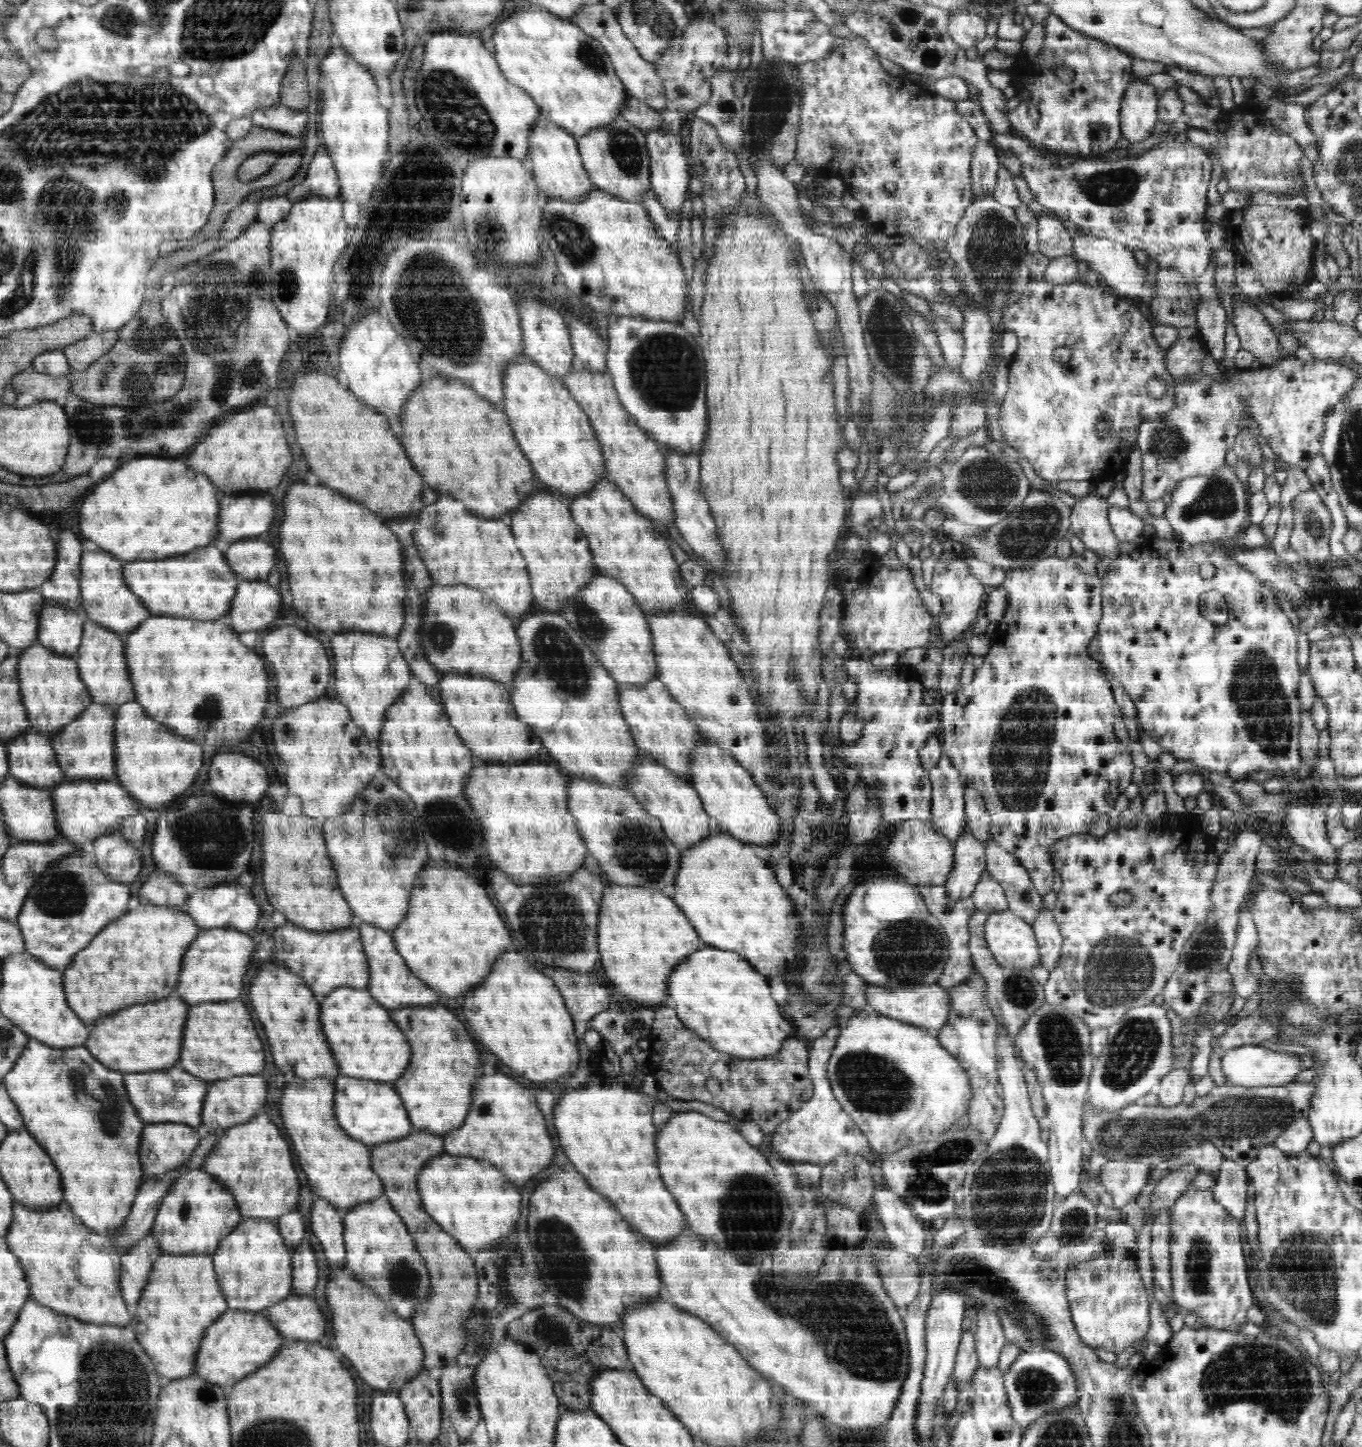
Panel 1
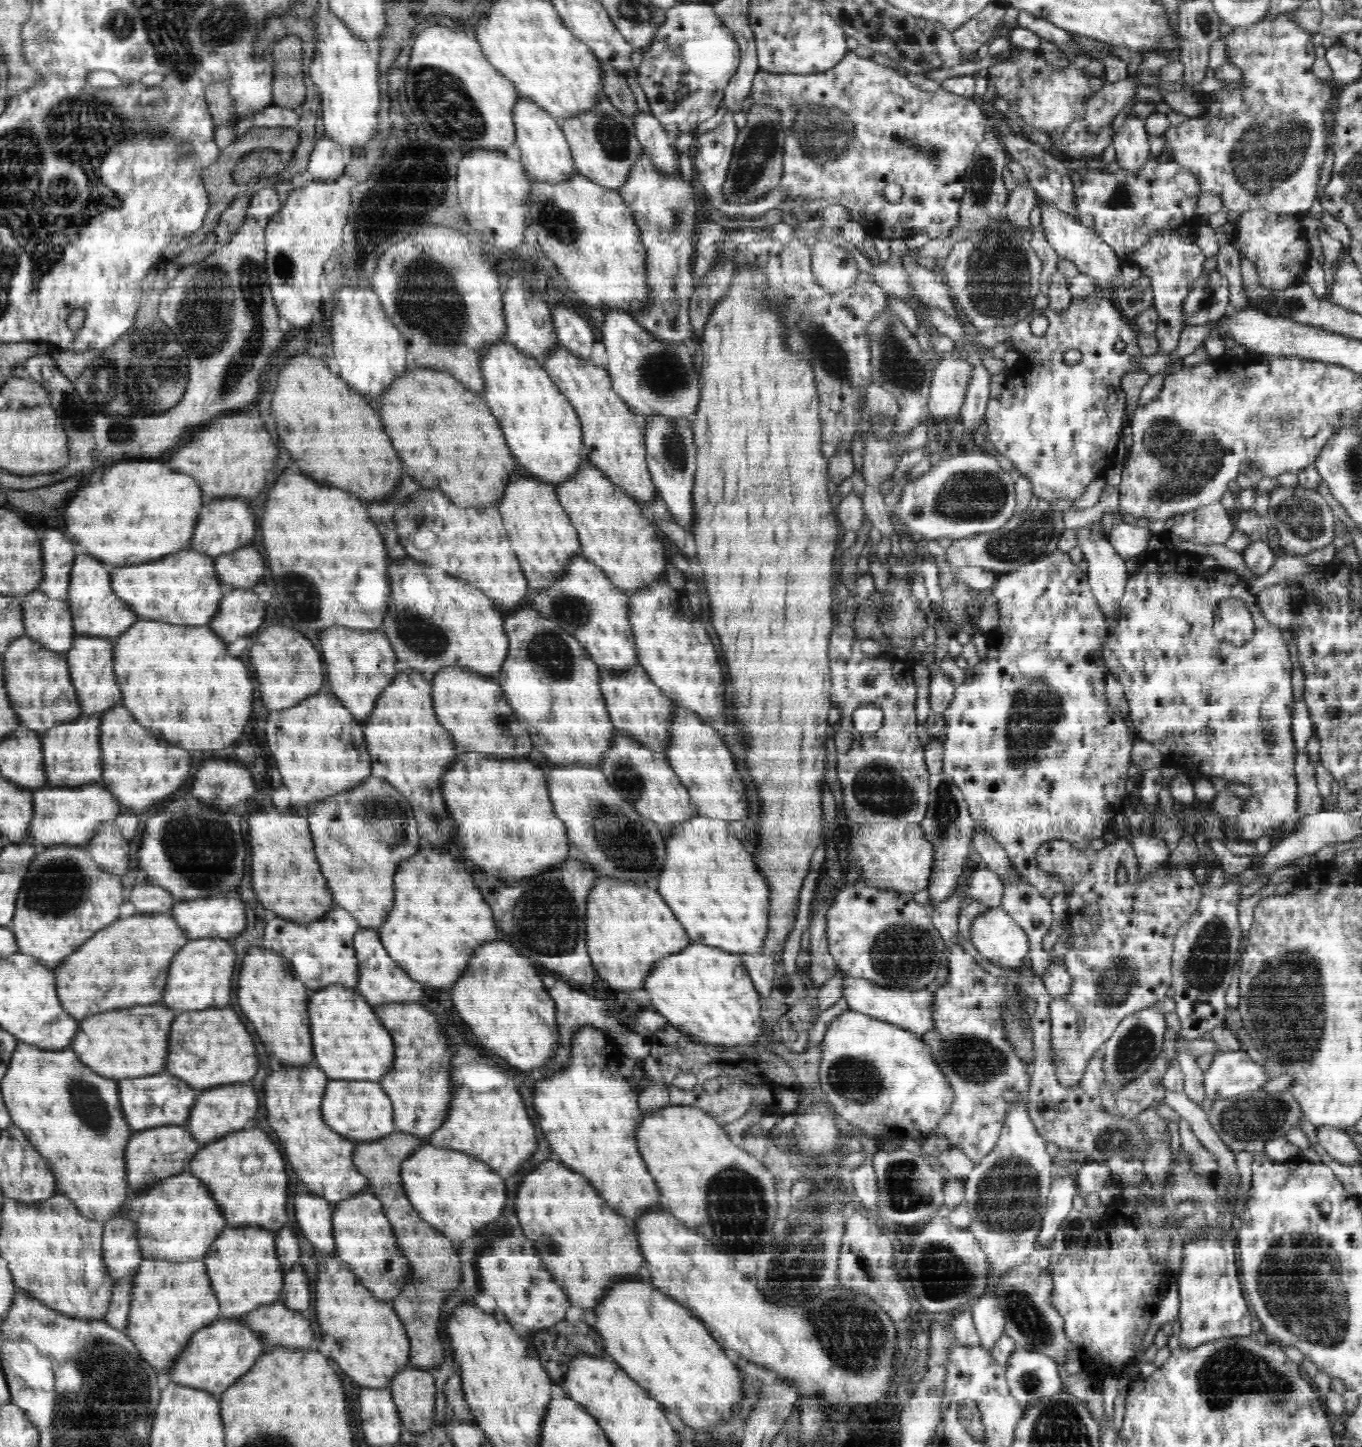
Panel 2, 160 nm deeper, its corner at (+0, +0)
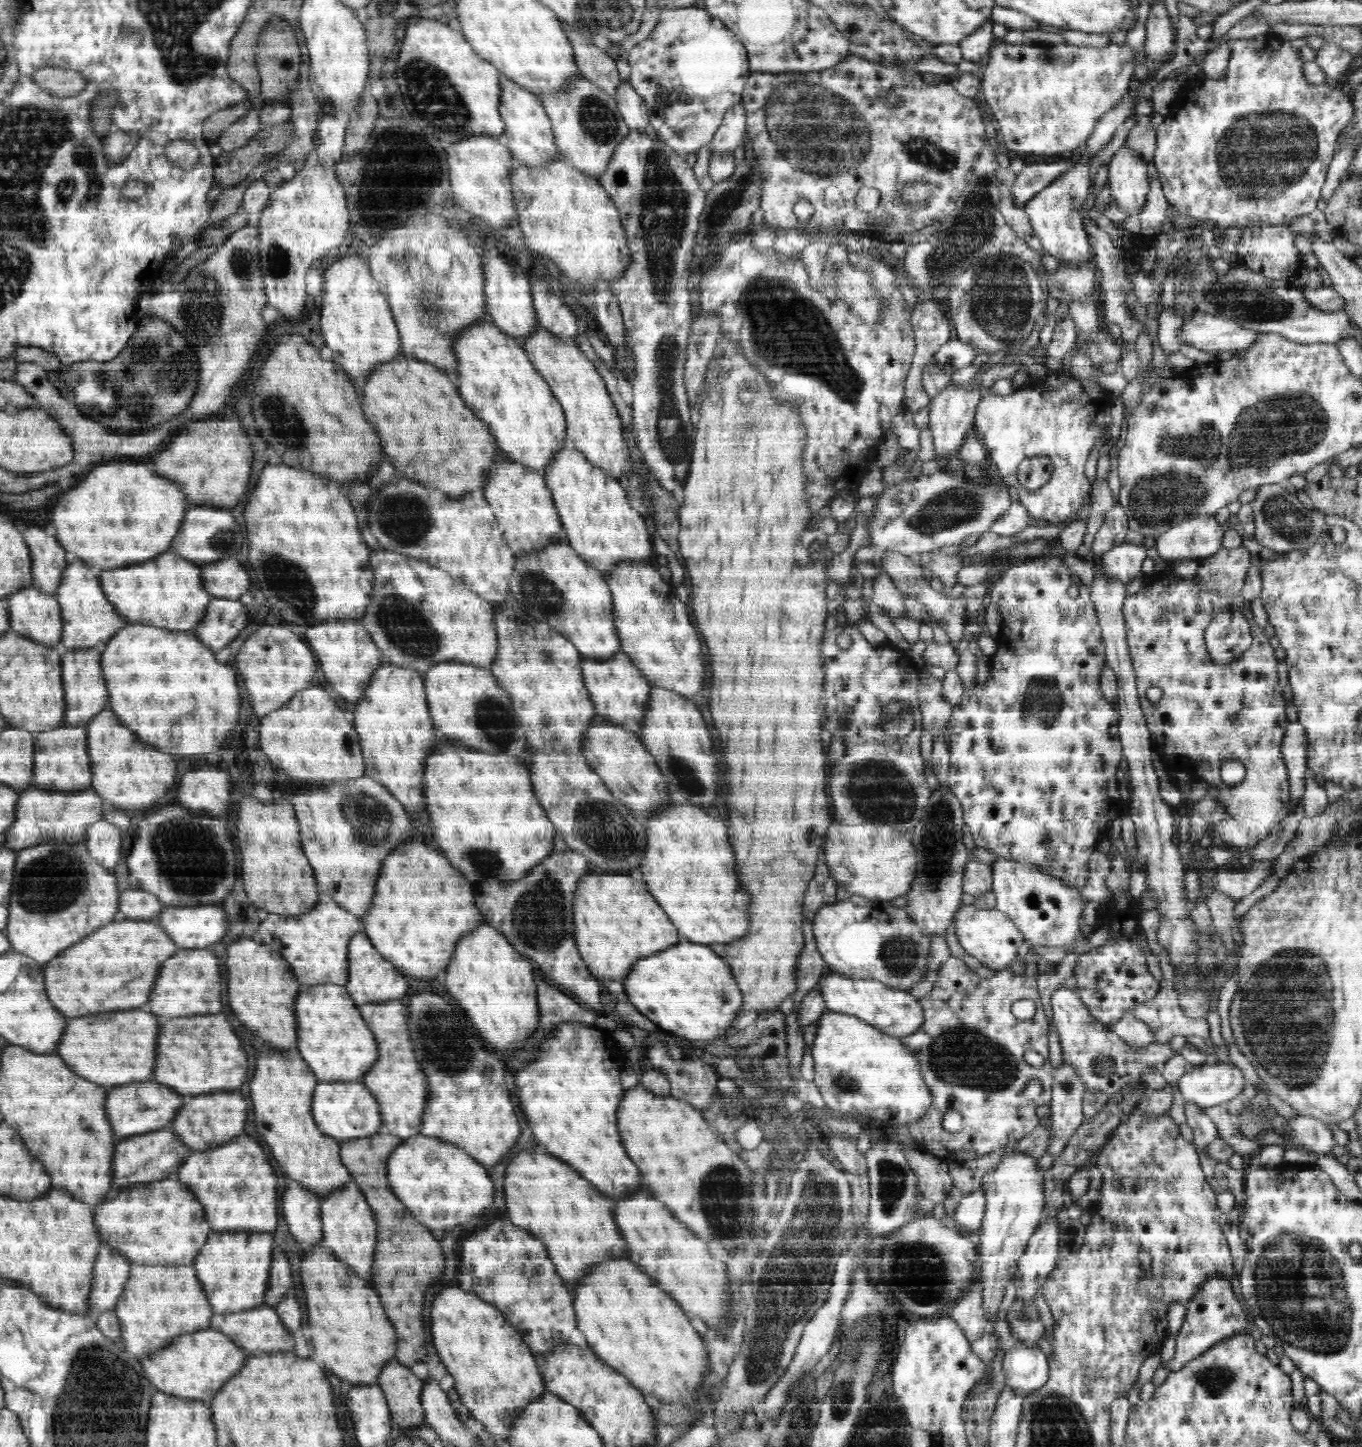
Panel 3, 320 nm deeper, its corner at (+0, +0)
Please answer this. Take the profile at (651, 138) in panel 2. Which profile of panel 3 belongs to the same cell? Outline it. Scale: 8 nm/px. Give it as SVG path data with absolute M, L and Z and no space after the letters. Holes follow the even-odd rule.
M621 82L613 97L617 101L617 110L621 112L624 122L632 131L644 133L650 124L649 112L646 103L632 85Z

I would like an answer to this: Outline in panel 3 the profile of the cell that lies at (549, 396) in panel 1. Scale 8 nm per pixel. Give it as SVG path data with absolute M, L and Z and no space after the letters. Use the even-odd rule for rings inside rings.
M490 321L474 323L466 334L461 334L456 349L457 371L454 379L461 397L484 420L493 433L499 450L507 454L507 458L516 461L534 471L544 472L553 463L558 451L565 448L566 419L565 412L557 397L553 395L549 384L539 374L537 368L529 361L521 343L516 338L502 332Z

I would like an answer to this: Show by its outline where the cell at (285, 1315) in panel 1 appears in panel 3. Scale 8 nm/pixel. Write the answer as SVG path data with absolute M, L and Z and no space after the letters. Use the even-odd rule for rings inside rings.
M266 1305L223 1315L214 1313L209 1322L209 1327L217 1329L218 1332L225 1333L226 1336L230 1337L230 1340L234 1341L234 1344L244 1348L249 1356L257 1353L272 1352L272 1350L274 1350L274 1352L278 1352L278 1350L288 1350L288 1348L292 1348L292 1344L294 1344L294 1332L290 1332L289 1329L285 1327L276 1308L270 1308L270 1306Z

